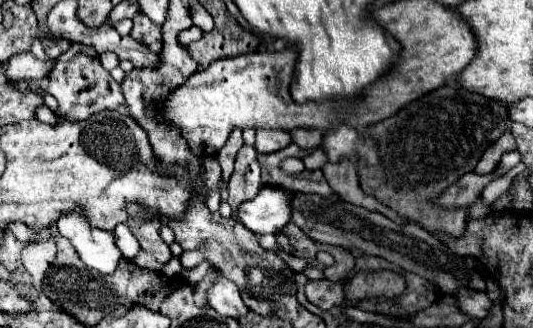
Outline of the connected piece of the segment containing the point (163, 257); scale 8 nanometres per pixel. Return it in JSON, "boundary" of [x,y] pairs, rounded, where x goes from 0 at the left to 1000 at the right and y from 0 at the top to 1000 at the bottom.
{"boundary":[[[244,619],[240,637],[244,637],[244,668],[236,686],[244,692],[244,704],[251,710],[251,723],[263,741],[263,771],[248,790],[248,802],[266,814],[266,820],[300,826],[323,790],[319,753],[304,735],[304,723],[296,710],[300,668],[289,662],[281,674],[263,674],[255,662],[255,649],[263,643],[263,625],[255,625],[255,619]]]}

